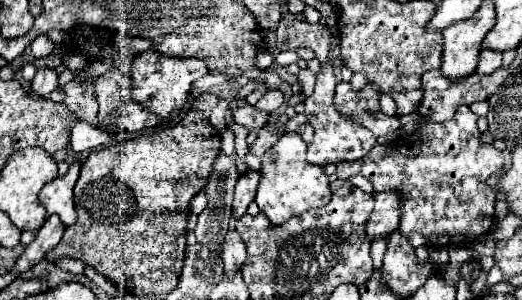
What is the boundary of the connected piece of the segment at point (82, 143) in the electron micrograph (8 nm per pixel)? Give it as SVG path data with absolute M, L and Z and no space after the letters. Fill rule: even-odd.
M78 120L72 128L70 144L72 144L74 152L84 152L84 150L98 150L98 148L110 144L110 140L112 140L112 136L108 132Z

